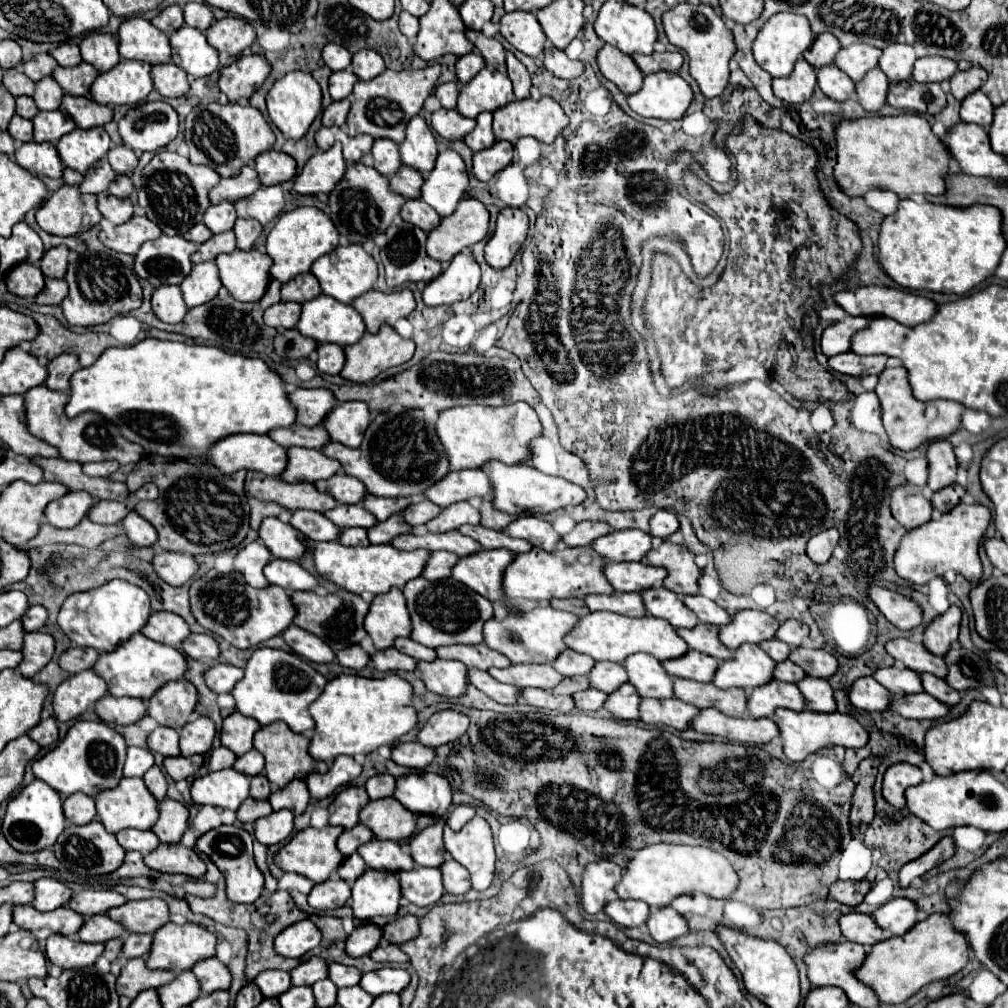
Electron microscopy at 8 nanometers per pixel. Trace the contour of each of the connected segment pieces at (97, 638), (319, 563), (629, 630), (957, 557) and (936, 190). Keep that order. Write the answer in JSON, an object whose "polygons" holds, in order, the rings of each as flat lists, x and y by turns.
{"polygons":[[[111,580,99,588,71,594,59,612,59,628,75,646,89,646,99,652,111,652,133,634,137,634,151,616,149,596,139,586,125,580]],[[317,542,313,550,313,560,321,578,337,584,339,588,347,588,353,594,371,592,383,594,389,592,393,586,403,588,409,580,419,578,431,552,427,550,397,550,391,544,371,544,371,546,343,546,339,542]],[[591,612,581,618,581,622,567,634,567,646,575,652,589,654,593,660,609,660,609,662,623,662,627,656,635,652,647,652,657,660,669,660,683,656,689,646,677,634,677,630,661,618,643,616,643,618,627,618,621,614,611,612]],[[957,504,951,512,945,512,939,520,929,520,927,524,909,530,907,536,903,536,893,564,895,572,901,578,911,580,913,584,927,584,935,576,943,576,949,568,963,574,971,582,979,582,983,568,979,560,979,542,989,526,991,512,987,506,979,504]],[[899,114,899,116,869,116,859,120,841,120,835,126,837,140,837,164,833,176,847,196,863,196,871,188,891,190,895,194,943,194,945,176,949,172,949,152,945,144,933,136,929,122,919,114]]]}

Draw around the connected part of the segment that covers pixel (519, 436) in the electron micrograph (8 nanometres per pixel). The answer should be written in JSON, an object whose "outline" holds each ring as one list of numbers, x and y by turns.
{"outline":[[515,402,501,408,457,406,443,410,437,420,437,434,451,460,451,470,483,468,489,460,503,464,523,464,529,460,529,444,543,432,537,412,527,402]]}

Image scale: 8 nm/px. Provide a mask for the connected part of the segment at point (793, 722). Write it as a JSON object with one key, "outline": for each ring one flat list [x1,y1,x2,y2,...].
{"outline":[[779,708,779,712,775,710,773,714,775,724,781,730,781,738,785,744,785,756,791,762,803,762,809,754,827,748,827,746,843,746,843,748,863,748,869,742,869,734,867,730,851,716,851,714,819,714,819,712,791,712,785,708]]}

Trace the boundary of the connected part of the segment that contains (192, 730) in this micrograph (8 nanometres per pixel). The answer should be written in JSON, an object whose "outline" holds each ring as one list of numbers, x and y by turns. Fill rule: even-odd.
{"outline":[[197,718,179,730,179,748,183,756,205,754,211,750,215,738,215,724,211,718]]}

